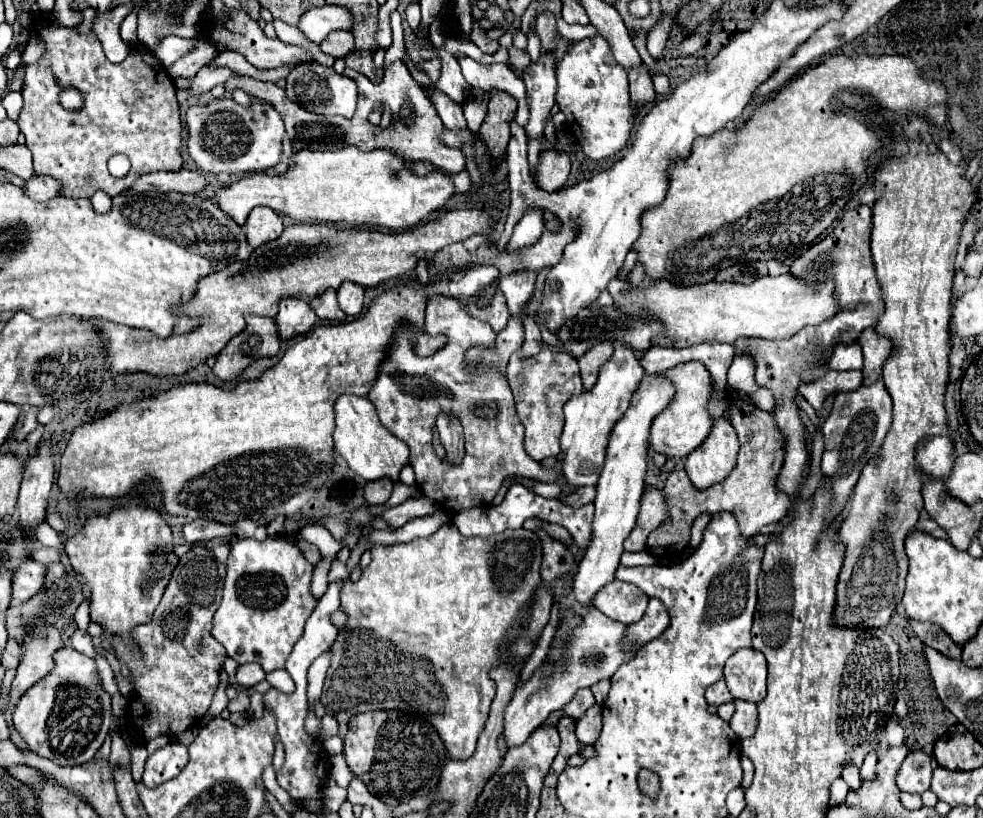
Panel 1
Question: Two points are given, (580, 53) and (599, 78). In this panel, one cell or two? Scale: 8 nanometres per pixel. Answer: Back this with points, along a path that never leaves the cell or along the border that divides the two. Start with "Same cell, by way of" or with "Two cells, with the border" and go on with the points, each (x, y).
Same cell, by way of (585, 68)

